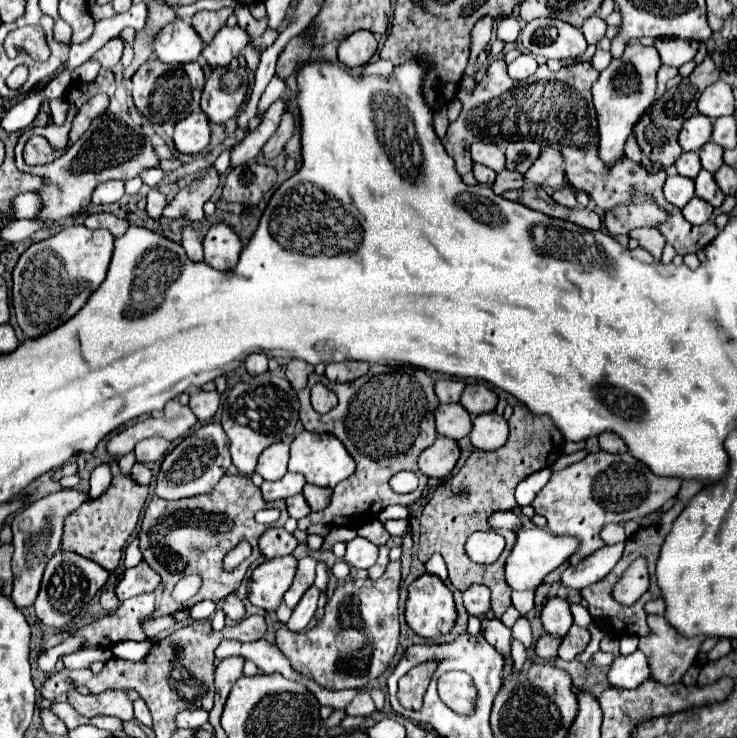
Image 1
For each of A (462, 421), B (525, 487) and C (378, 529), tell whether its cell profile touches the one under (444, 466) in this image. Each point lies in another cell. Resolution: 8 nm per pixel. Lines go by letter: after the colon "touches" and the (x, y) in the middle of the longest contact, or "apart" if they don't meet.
A: touches (448, 437)
B: apart
C: apart

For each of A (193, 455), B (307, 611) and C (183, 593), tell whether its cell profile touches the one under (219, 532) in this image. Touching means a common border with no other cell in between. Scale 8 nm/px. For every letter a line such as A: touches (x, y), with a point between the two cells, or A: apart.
A: touches (192, 496)
B: apart
C: touches (193, 595)

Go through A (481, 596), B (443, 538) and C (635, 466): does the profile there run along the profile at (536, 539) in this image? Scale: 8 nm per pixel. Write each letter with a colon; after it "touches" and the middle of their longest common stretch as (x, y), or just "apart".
A: apart
B: touches (505, 578)
C: touches (566, 534)

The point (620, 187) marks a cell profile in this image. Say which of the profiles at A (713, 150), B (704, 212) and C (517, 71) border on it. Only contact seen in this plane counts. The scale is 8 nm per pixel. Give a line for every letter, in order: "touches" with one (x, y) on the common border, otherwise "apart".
A: apart
B: touches (689, 221)
C: touches (517, 79)

